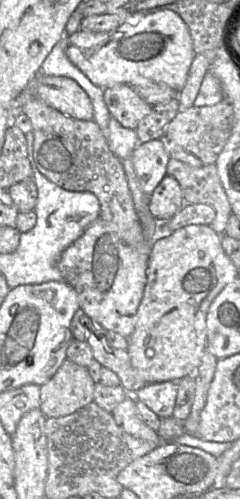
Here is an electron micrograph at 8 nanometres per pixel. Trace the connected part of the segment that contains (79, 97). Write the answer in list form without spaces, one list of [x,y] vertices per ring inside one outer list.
[[[38,74],[36,95],[48,106],[78,120],[93,120],[93,106],[87,93],[73,79]]]

